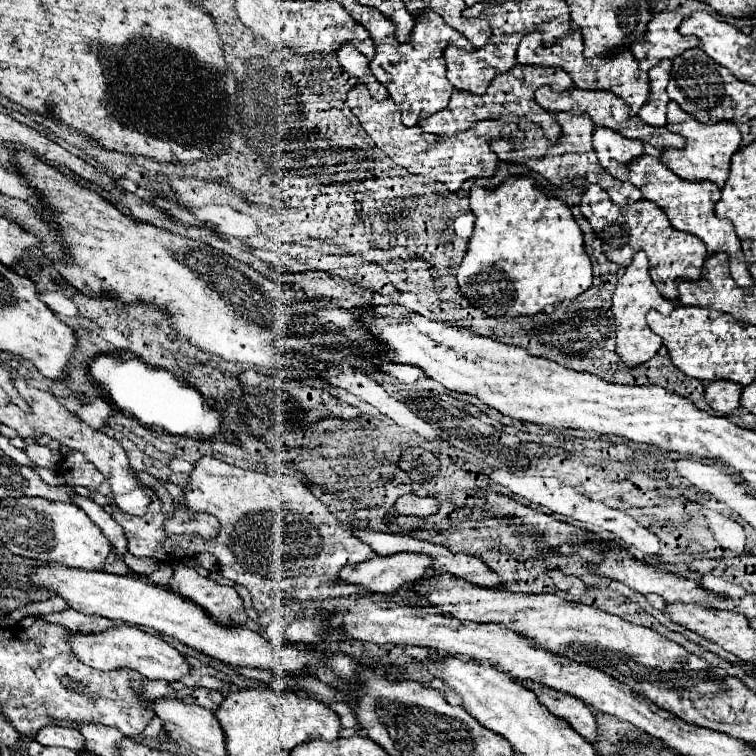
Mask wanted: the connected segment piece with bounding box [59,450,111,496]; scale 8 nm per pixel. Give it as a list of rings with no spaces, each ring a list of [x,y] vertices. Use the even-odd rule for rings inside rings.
[[[71,450],[69,456],[61,462],[59,474],[65,478],[69,486],[85,486],[91,492],[97,492],[103,496],[111,496],[109,482],[103,478],[103,474],[97,474],[95,466],[87,462],[83,454],[77,450]]]

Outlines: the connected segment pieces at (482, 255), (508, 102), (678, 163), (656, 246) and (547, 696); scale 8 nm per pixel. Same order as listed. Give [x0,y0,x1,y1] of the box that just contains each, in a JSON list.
[[457,176,593,320],[419,64,573,142],[661,102,741,188],[579,184,707,284],[523,682,597,742]]

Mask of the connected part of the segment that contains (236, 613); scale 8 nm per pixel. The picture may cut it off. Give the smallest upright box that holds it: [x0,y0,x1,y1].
[169,564,265,636]

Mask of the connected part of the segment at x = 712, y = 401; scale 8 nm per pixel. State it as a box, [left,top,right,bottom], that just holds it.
[705,382,743,416]

